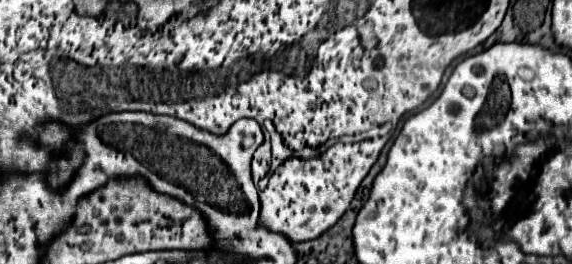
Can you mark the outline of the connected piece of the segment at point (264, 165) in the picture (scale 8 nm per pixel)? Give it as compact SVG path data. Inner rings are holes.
M265 129L265 143L255 151L253 155L253 163L251 163L251 171L253 171L253 179L255 183L267 175L271 165L271 141L269 141L269 133Z

